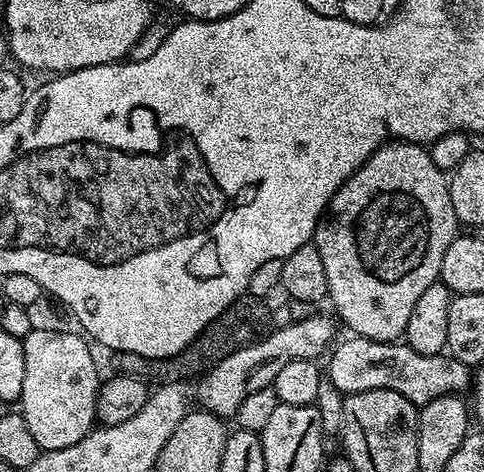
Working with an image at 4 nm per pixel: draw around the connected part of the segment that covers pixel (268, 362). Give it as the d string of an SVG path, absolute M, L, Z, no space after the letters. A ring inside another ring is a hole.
M318 311L314 317L303 322L293 321L290 326L283 329L267 332L254 344L245 345L242 349L221 358L215 364L218 366L199 383L198 393L196 389L197 404L201 408L207 409L209 413L214 413L223 419L233 418L240 403L244 399L248 399L248 395L252 395L252 391L271 388L276 374L288 363L292 363L296 359L313 361L321 358L321 353L325 354L328 346L335 340L334 325L336 326L335 318L333 316L325 317L323 313Z

